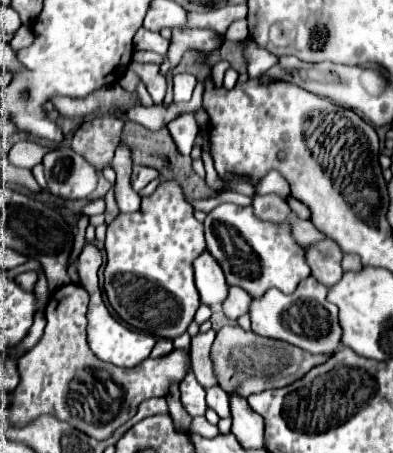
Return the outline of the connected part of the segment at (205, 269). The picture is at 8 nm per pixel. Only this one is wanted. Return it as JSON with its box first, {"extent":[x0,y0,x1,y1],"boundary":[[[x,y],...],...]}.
{"extent":[194,251,228,309],"boundary":[[[204,251],[194,261],[194,273],[196,273],[196,287],[200,293],[200,301],[208,307],[218,309],[228,295],[228,283],[222,267],[208,251]]]}

